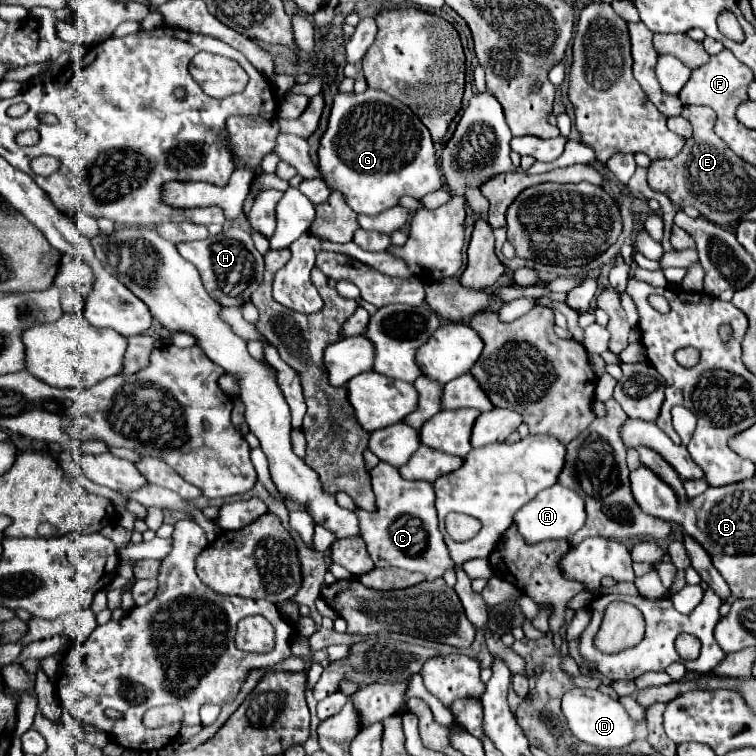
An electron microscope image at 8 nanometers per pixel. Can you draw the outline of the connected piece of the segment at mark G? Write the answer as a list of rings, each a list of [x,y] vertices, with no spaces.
[[[385,91],[337,93],[317,155],[325,185],[331,191],[339,191],[355,213],[377,215],[395,207],[401,195],[421,199],[443,187],[443,173],[437,167],[435,147],[427,127],[405,103]]]

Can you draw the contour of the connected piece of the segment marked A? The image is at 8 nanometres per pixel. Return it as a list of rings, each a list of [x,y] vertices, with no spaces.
[[[553,485],[549,489],[543,489],[535,499],[531,499],[527,505],[523,505],[515,517],[513,525],[523,535],[525,543],[541,543],[547,539],[571,539],[577,529],[581,529],[585,523],[585,507],[581,503],[581,497],[575,491],[569,491],[567,487]]]

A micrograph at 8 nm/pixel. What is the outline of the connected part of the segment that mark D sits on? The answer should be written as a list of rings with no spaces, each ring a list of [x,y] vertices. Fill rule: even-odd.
[[[571,689],[561,699],[561,709],[567,719],[571,733],[593,747],[625,747],[635,739],[633,719],[625,713],[619,701],[593,691],[593,689]]]

